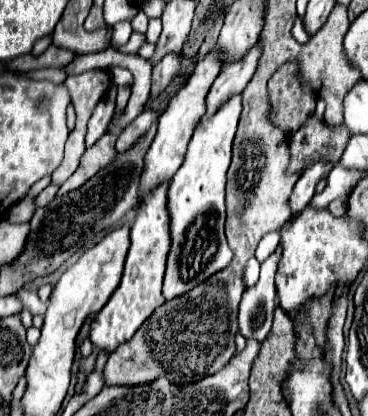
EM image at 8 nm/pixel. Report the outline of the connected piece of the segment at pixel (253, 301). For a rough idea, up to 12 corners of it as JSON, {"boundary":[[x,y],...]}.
{"boundary":[[283,248],[261,264],[261,278],[239,306],[239,332],[265,340],[277,306],[275,272]]}

